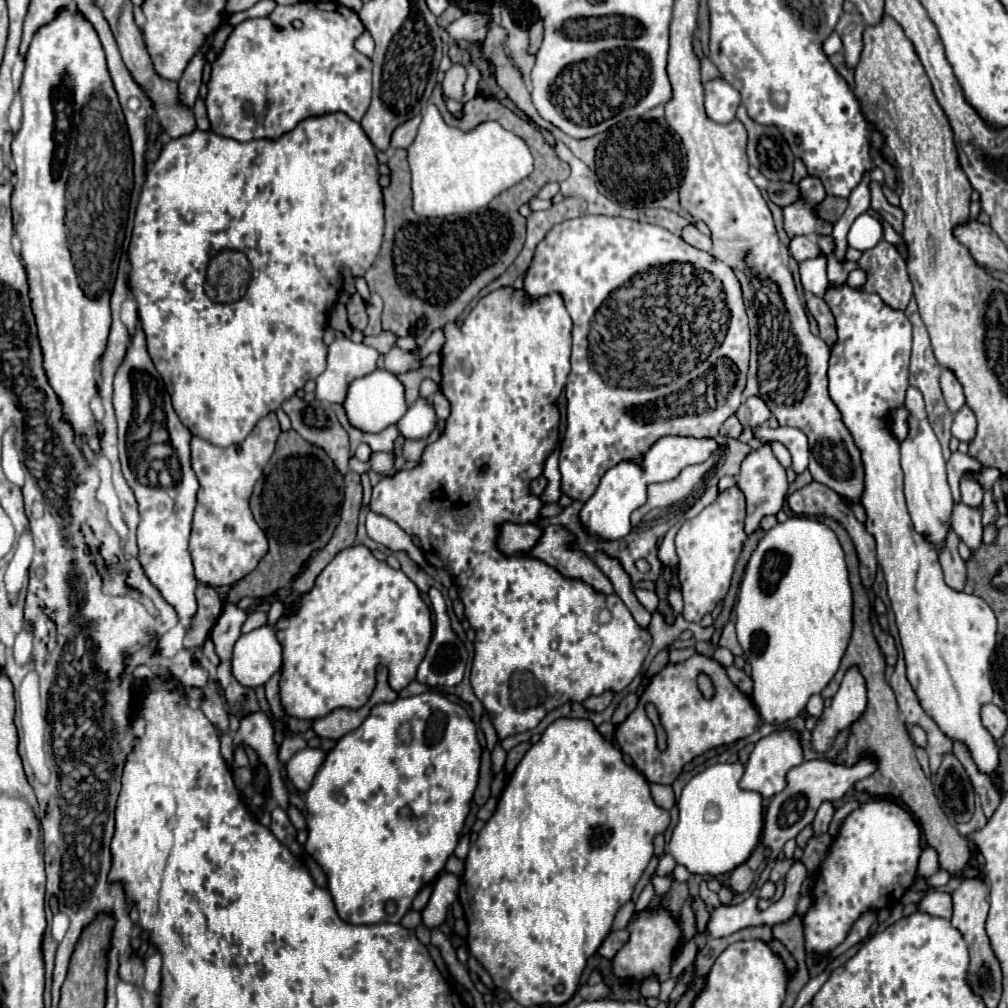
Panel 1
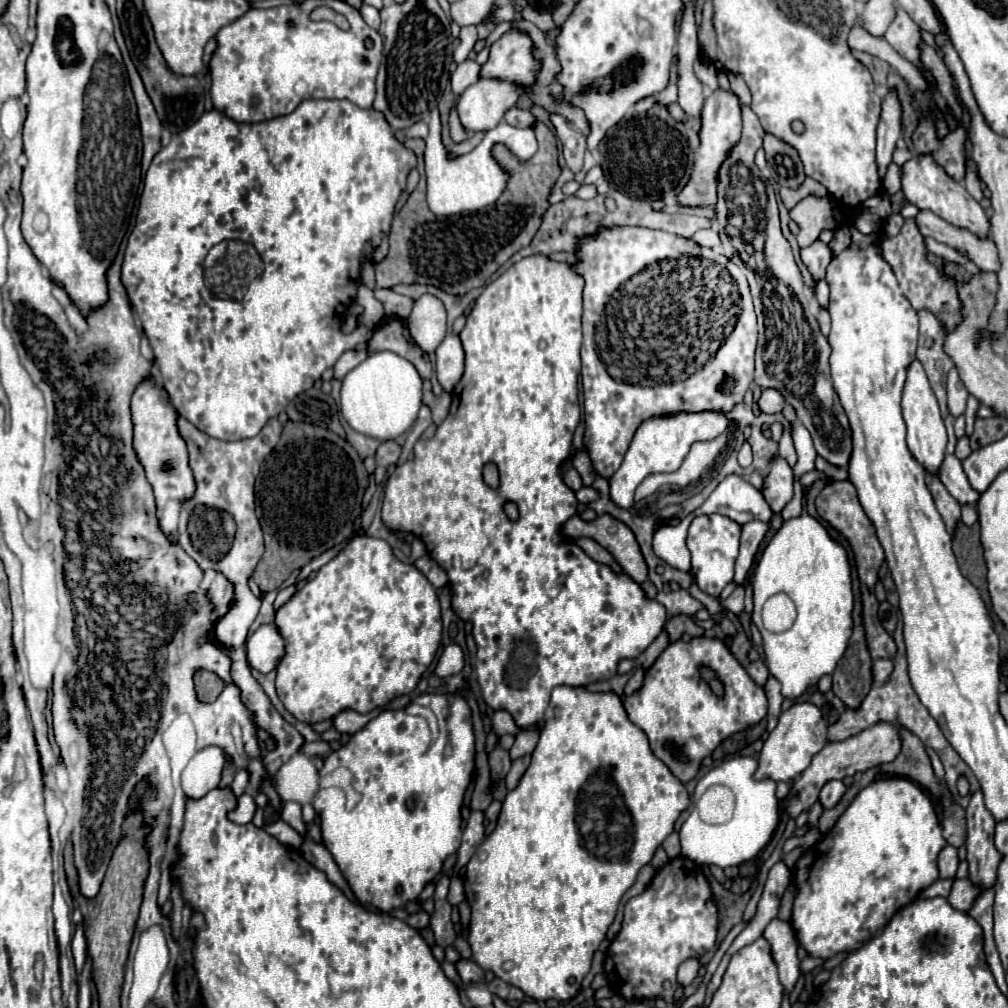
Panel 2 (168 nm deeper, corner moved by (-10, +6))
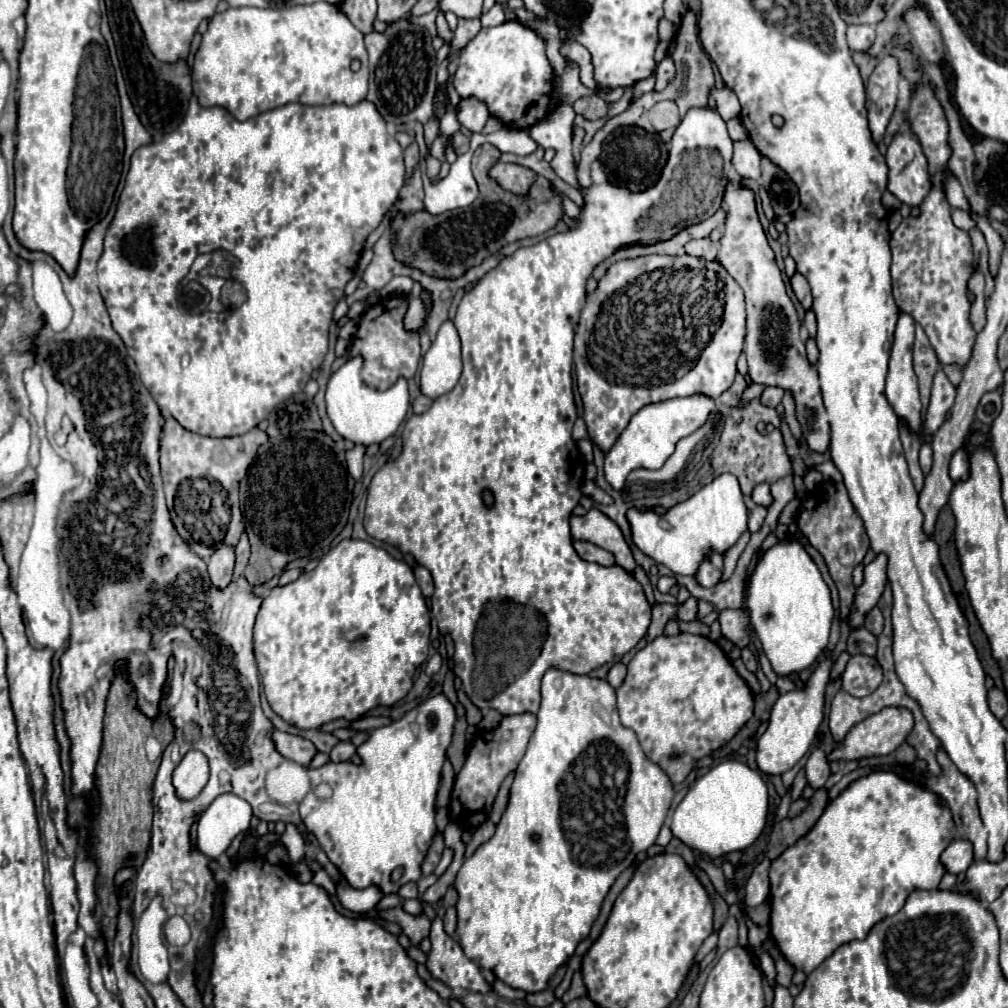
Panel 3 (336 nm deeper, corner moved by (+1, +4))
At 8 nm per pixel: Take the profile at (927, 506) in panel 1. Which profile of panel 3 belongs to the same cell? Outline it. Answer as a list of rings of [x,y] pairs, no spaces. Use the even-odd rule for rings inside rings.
[[[900,313],[898,323],[896,323],[896,331],[894,331],[894,345],[890,351],[890,361],[888,361],[888,377],[886,377],[886,397],[890,401],[890,405],[894,407],[896,415],[900,419],[908,419],[908,423],[912,423],[912,427],[916,427],[916,433],[920,435],[920,395],[918,395],[918,383],[916,383],[916,375],[912,369],[912,343],[914,343],[914,319],[908,313]]]

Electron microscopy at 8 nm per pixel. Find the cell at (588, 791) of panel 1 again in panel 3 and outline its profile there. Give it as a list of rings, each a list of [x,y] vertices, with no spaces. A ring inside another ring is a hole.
[[[548,669],[542,679],[542,703],[540,703],[540,711],[538,711],[538,725],[530,737],[526,755],[514,773],[510,801],[502,815],[502,821],[498,823],[494,837],[490,841],[486,841],[484,845],[480,845],[476,849],[476,853],[464,861],[464,865],[458,871],[456,883],[454,883],[454,887],[458,891],[458,903],[456,903],[458,933],[460,933],[460,945],[464,947],[464,953],[470,959],[474,959],[474,957],[480,959],[482,969],[494,971],[494,975],[510,987],[522,989],[526,993],[536,993],[536,991],[546,989],[548,979],[556,973],[556,969],[560,965],[564,965],[572,957],[576,945],[584,937],[588,937],[590,927],[600,913],[600,905],[602,905],[608,889],[616,881],[616,877],[634,863],[638,853],[646,851],[656,841],[658,831],[670,809],[672,797],[674,797],[674,789],[672,789],[668,775],[664,775],[664,771],[660,771],[660,767],[656,767],[656,763],[652,763],[644,755],[644,751],[636,739],[636,733],[622,727],[618,709],[616,709],[616,693],[608,685],[608,681],[594,679],[588,675],[576,675],[576,673],[562,671],[562,669]],[[534,833],[540,835],[540,841],[536,841],[536,843],[532,841]]]

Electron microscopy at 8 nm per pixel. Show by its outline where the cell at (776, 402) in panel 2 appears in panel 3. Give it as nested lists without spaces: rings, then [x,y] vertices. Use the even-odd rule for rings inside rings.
[[[766,387],[766,391],[762,393],[762,403],[768,405],[768,407],[776,407],[780,401],[782,401],[782,395],[784,391],[780,387]]]

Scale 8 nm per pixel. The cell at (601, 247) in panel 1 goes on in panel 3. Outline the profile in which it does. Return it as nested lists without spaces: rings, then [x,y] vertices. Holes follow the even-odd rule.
[[[650,255],[612,265],[598,283],[598,289],[588,295],[574,339],[578,391],[584,403],[584,421],[590,439],[606,453],[632,415],[648,403],[694,393],[716,399],[732,385],[738,373],[736,359],[744,347],[744,325],[744,293],[716,261],[706,263],[690,255]]]

